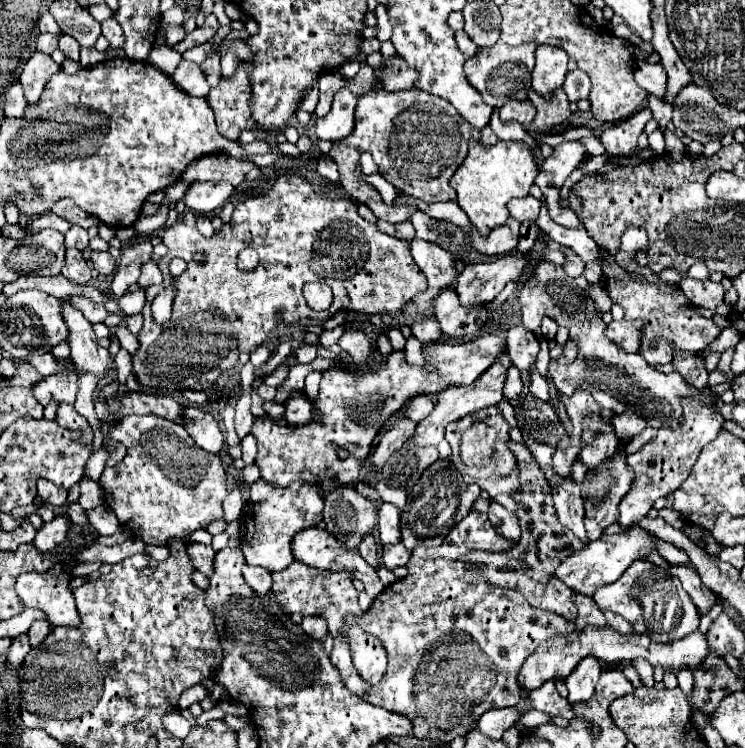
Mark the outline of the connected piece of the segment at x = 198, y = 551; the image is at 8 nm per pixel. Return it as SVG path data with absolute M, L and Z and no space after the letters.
M187 544L187 554L195 566L195 570L199 570L203 576L211 576L213 572L213 562L215 562L215 552L211 546L205 544Z

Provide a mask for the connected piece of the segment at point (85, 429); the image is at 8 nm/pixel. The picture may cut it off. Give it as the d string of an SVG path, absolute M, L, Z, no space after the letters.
M61 404L59 406L59 410L57 410L57 424L71 428L71 432L79 432L79 440L83 440L83 444L91 444L93 442L93 430L91 430L91 426L75 410L73 404Z

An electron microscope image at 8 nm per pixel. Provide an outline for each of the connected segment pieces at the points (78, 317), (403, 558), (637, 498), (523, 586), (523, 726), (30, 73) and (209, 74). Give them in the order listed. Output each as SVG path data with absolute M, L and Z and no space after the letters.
M63 302L61 308L63 308L63 320L69 328L67 344L71 348L71 358L75 366L95 376L111 374L115 378L115 372L109 372L115 370L115 364L109 358L109 350L97 342L93 324L71 302Z
M401 542L399 544L385 544L383 554L381 554L381 562L389 570L395 570L397 566L405 566L409 562L409 556L411 556L411 550L407 550Z
M695 398L683 400L683 412L685 412L685 422L677 432L661 428L657 432L657 438L647 442L639 452L627 456L627 464L631 464L631 470L635 470L635 480L631 484L631 492L627 492L627 496L623 496L623 504L619 504L617 524L621 528L629 528L635 522L643 520L643 516L647 516L657 498L677 490L679 484L683 484L683 480L691 472L691 466L695 464L701 448L711 440L715 440L715 436L723 428L721 414L717 414L713 408L699 406Z
M509 442L509 448L513 450L513 454L519 460L519 480L523 486L523 492L519 496L515 496L517 500L517 518L521 524L521 540L519 540L519 548L509 550L509 552L487 552L487 550L471 550L467 552L467 560L471 560L469 570L475 570L475 562L481 564L481 574L485 576L485 580L493 586L499 588L509 588L509 590L517 590L521 592L527 602L533 608L541 608L541 610L551 610L561 614L563 618L575 622L577 612L575 612L575 604L571 604L571 596L575 592L571 592L571 588L567 588L567 584L563 584L561 580L555 580L555 568L563 562L563 560L555 560L555 558L565 558L565 544L571 546L571 550L579 550L581 542L577 540L577 536L565 536L563 538L563 530L567 532L567 528L563 528L555 516L555 508L553 508L553 496L551 496L551 486L547 484L547 478L543 476L539 464L535 464L535 458L531 456L531 452L515 442Z
M531 708L531 710L525 710L523 716L519 716L519 724L515 724L515 728L517 728L519 732L523 732L523 730L527 730L527 728L541 726L541 724L545 724L545 722L549 722L549 720L551 720L549 714Z
M35 52L27 60L19 80L21 80L21 86L25 90L25 98L27 98L29 104L37 104L39 102L39 98L41 98L41 94L45 90L45 84L59 70L61 70L61 66L57 62L53 62L51 56L41 54L41 52Z
M211 40L211 44L213 44L213 48L215 48L215 52L213 52L213 58L209 58L209 60L205 60L203 64L201 64L201 70L203 70L203 74L205 74L205 78L207 78L207 82L209 82L209 86L213 88L215 84L219 84L219 80L221 80L221 74L219 74L219 54L217 54L217 42L215 40Z

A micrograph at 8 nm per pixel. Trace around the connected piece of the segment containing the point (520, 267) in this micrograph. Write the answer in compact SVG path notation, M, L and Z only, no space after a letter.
M507 254L501 258L495 258L493 262L485 262L485 264L471 264L467 266L459 278L457 278L457 292L459 298L465 306L477 304L477 302L491 302L509 282L517 282L523 278L525 272L533 270L533 262L531 262L531 254Z

